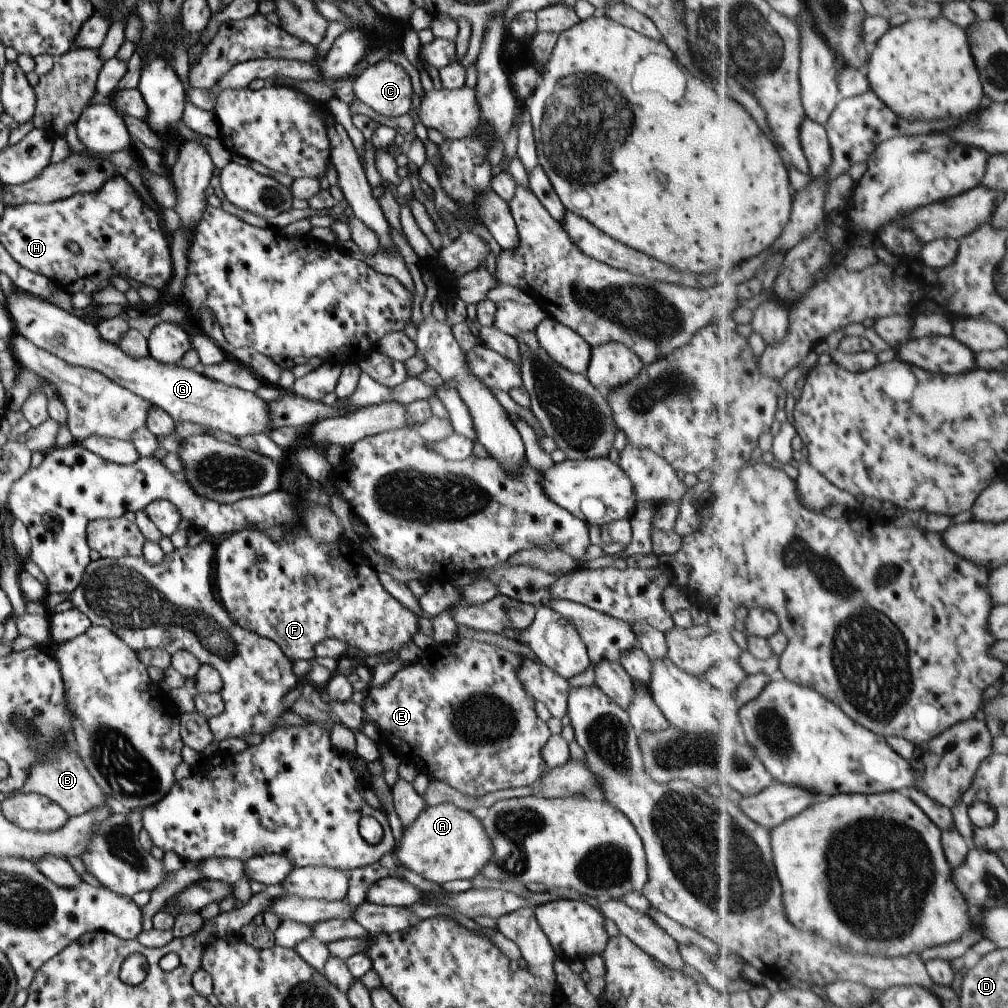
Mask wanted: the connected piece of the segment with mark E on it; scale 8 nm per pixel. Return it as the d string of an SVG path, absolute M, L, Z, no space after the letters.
M460 639L454 644L437 645L433 653L426 662L416 660L406 663L382 686L378 686L378 688L368 686L367 697L363 700L362 706L366 720L374 722L376 728L380 730L380 741L385 743L390 752L396 755L401 762L414 764L418 772L425 773L430 779L434 778L446 782L452 788L456 788L456 790L460 790L463 794L470 796L484 796L489 792L498 792L498 790L503 788L530 786L538 782L542 778L542 774L547 770L546 762L544 762L541 752L553 734L550 732L547 722L538 717L534 709L536 700L524 690L524 686L522 686L522 682L520 682L518 674L516 674L522 668L523 656L510 652L510 650L505 648L498 648L494 644Z

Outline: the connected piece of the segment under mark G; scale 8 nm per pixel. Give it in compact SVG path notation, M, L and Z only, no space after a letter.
M18 286L16 292L6 296L4 302L13 319L15 332L26 340L61 358L66 364L101 372L136 396L159 406L176 422L193 422L202 427L216 428L237 438L260 432L269 433L272 430L268 403L253 392L244 392L240 388L210 380L197 369L162 364L150 355L146 358L126 356L117 344L108 344L98 334L94 320L77 317L44 297L20 290Z

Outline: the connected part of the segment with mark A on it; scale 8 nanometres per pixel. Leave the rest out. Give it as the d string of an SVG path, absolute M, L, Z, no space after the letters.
M440 803L427 806L412 824L403 827L402 838L396 844L396 848L393 848L392 856L395 862L404 868L412 870L428 881L442 885L449 880L471 879L480 874L484 866L492 860L494 846L492 846L492 840L488 838L488 833L484 830L482 821L475 818L470 811L462 810L453 803Z

